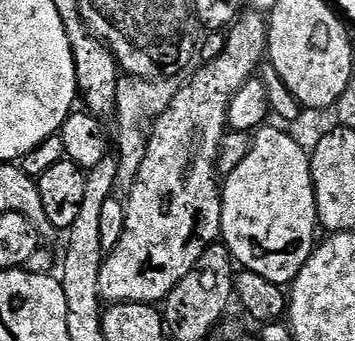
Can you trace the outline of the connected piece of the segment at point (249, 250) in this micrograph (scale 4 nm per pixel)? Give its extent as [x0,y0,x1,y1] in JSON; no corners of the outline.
[221,128,319,287]

